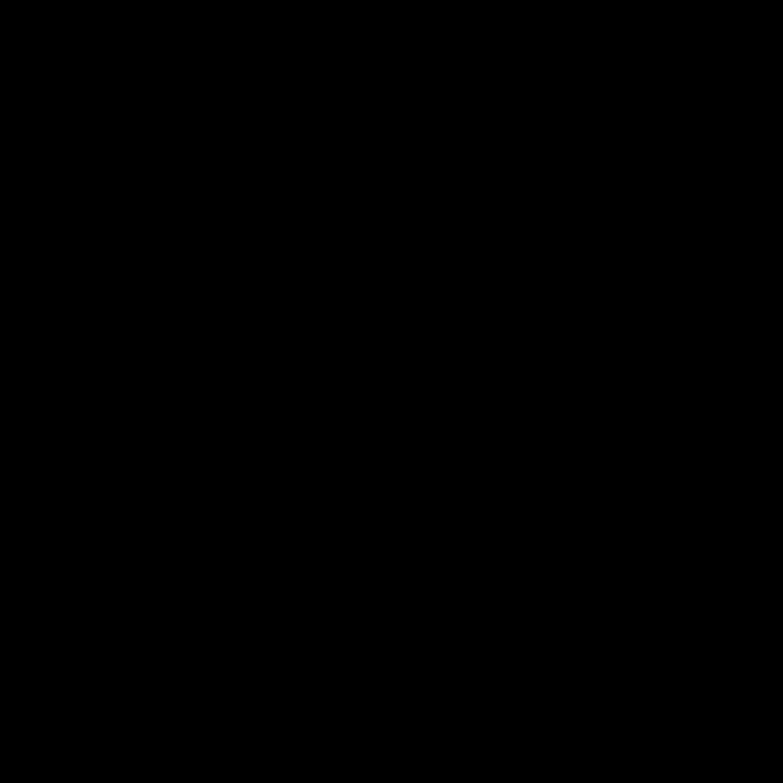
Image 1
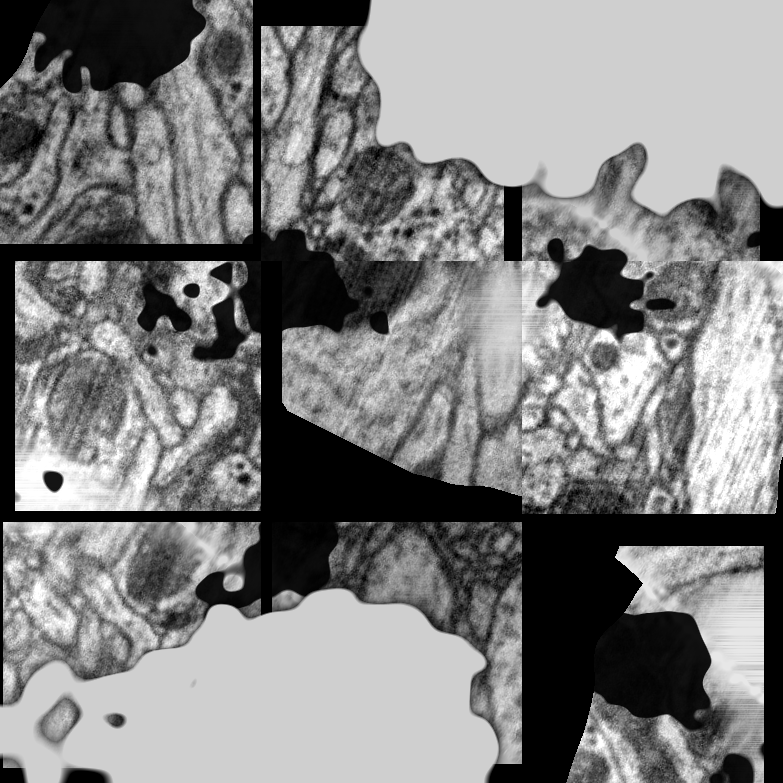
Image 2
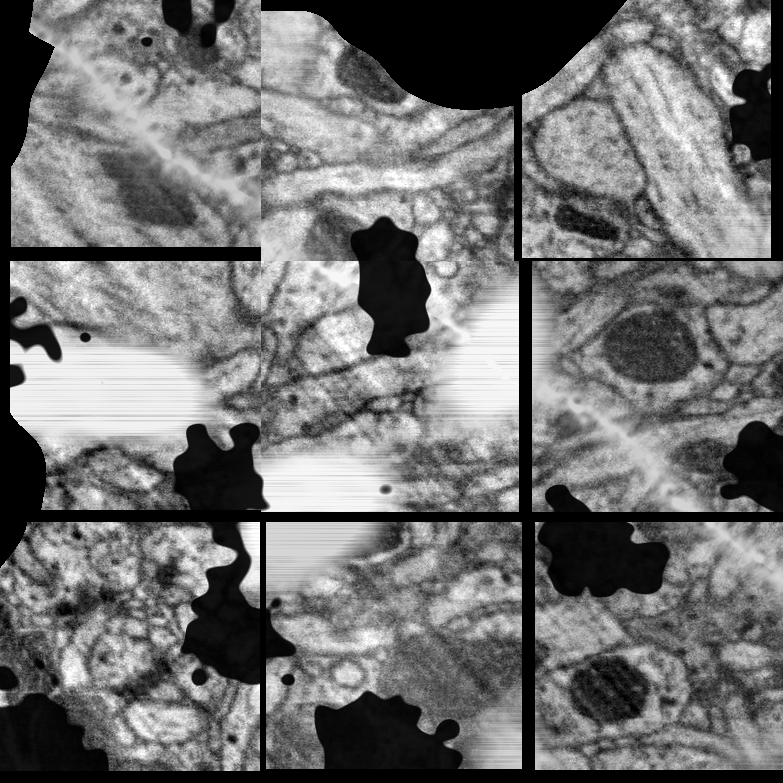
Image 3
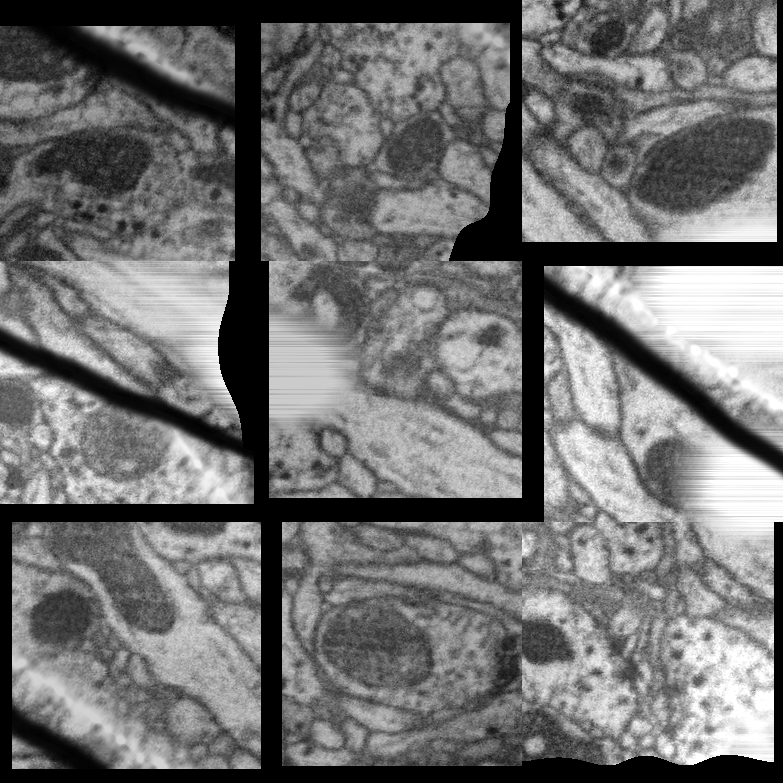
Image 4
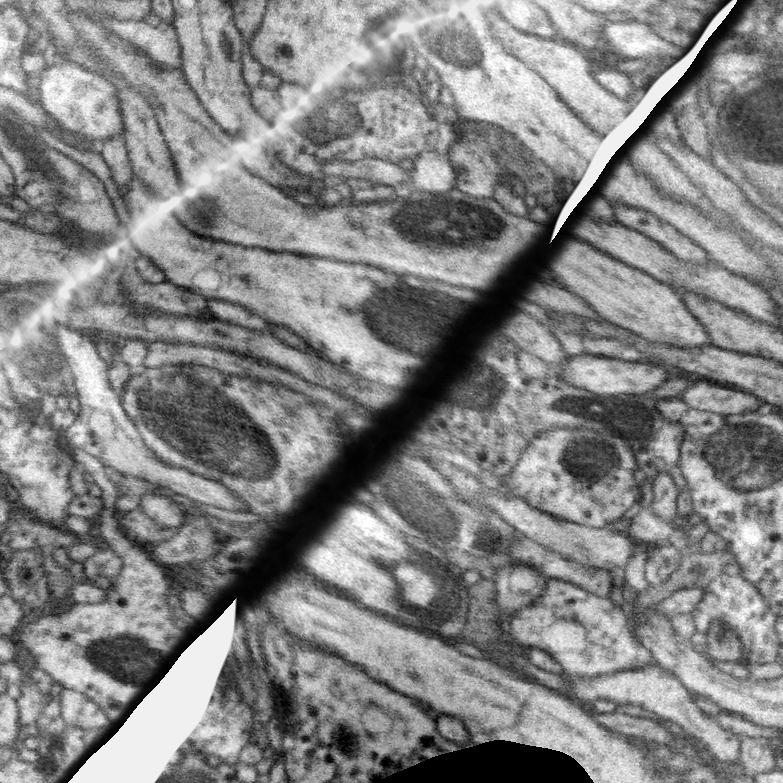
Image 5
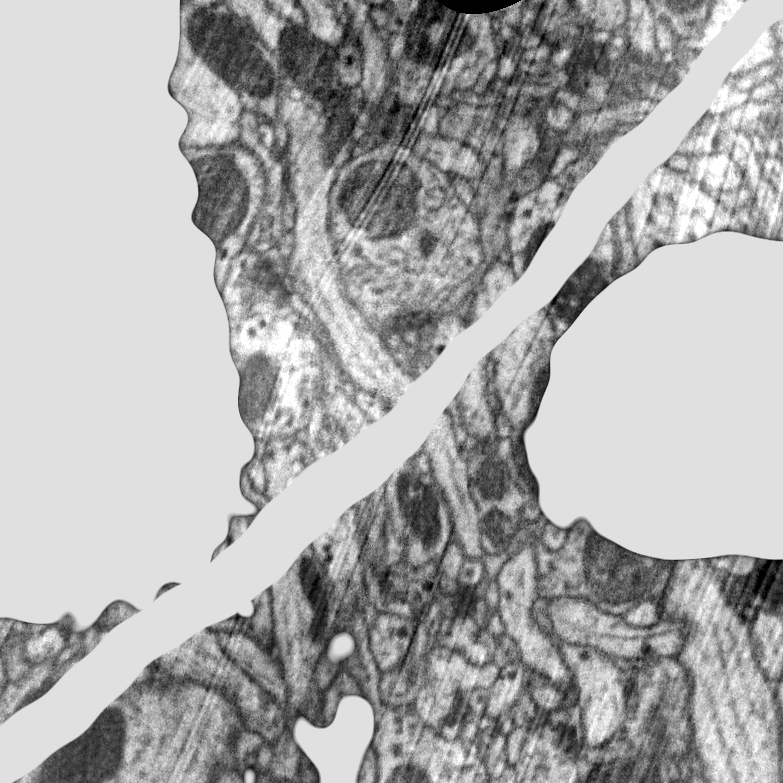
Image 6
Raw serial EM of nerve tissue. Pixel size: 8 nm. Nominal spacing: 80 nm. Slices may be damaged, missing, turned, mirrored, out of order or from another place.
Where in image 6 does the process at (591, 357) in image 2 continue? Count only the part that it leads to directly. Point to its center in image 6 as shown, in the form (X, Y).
(603, 697)

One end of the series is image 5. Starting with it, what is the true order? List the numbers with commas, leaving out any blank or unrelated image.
5, 4, 2, 6, 3

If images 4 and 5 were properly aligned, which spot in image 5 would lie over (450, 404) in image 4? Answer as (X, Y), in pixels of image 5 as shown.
(563, 689)

